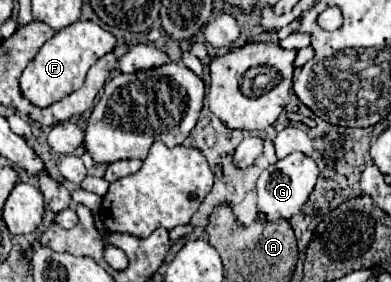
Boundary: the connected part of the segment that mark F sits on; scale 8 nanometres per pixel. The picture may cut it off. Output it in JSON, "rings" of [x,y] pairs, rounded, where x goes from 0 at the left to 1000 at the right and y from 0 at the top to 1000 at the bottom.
{"rings":[[[192,74],[161,96],[100,174],[100,188],[64,238],[54,266],[59,337],[100,379],[120,379],[141,365],[146,351],[156,351],[156,337],[176,337],[176,323],[192,323],[197,309],[207,309],[223,245],[253,202],[284,188],[289,167],[294,167],[294,131],[238,74]]]}

